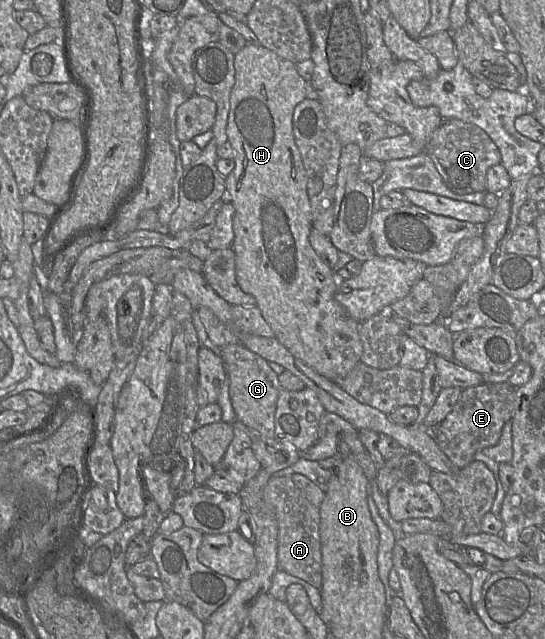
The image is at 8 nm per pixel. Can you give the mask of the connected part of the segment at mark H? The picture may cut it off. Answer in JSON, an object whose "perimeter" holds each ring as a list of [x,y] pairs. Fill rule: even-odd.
{"perimeter":[[[247,43],[238,53],[234,55],[235,83],[230,94],[230,110],[227,124],[228,142],[235,152],[235,168],[225,178],[226,197],[235,208],[233,218],[234,241],[232,248],[236,255],[236,279],[240,288],[247,294],[253,296],[257,301],[263,318],[274,332],[274,337],[285,346],[290,353],[302,360],[306,365],[313,368],[322,376],[336,382],[347,376],[361,361],[363,345],[359,335],[360,323],[351,318],[344,307],[335,300],[338,288],[339,276],[327,266],[316,254],[309,242],[309,235],[313,228],[310,200],[307,192],[307,174],[304,169],[298,147],[293,134],[293,113],[295,107],[306,99],[306,81],[298,74],[296,65],[275,54],[273,51],[260,44]]]}

